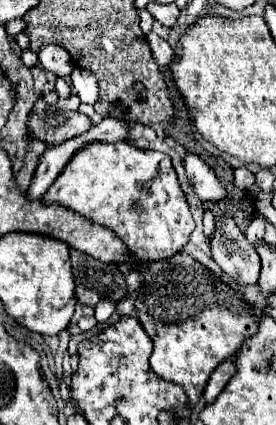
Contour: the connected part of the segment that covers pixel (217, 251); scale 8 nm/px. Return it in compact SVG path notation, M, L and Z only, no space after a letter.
M220 218L216 222L214 234L210 238L210 252L212 252L212 258L216 260L216 264L222 268L222 272L226 276L230 276L230 278L236 278L242 286L258 282L258 276L260 276L260 256L254 250L254 246L246 240L244 232L236 226L236 222L232 218Z

